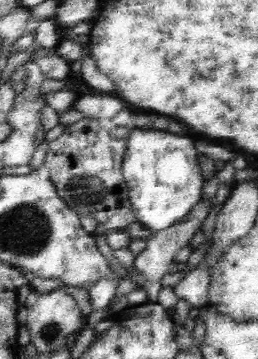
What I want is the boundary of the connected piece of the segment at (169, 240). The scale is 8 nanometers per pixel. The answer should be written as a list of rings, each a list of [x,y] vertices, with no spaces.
[[[201,199],[190,209],[190,212],[188,212],[185,218],[180,222],[173,224],[172,227],[165,228],[164,231],[151,233],[150,237],[147,239],[146,248],[135,256],[134,263],[132,264],[133,270],[144,274],[146,277],[145,283],[140,287],[147,291],[148,298],[146,302],[157,302],[158,292],[162,290],[162,285],[160,283],[161,278],[168,272],[170,264],[176,261],[174,258],[177,256],[178,251],[190,242],[190,238],[192,238],[197,230],[201,229],[202,223],[211,209],[211,204],[211,200],[203,201]]]

